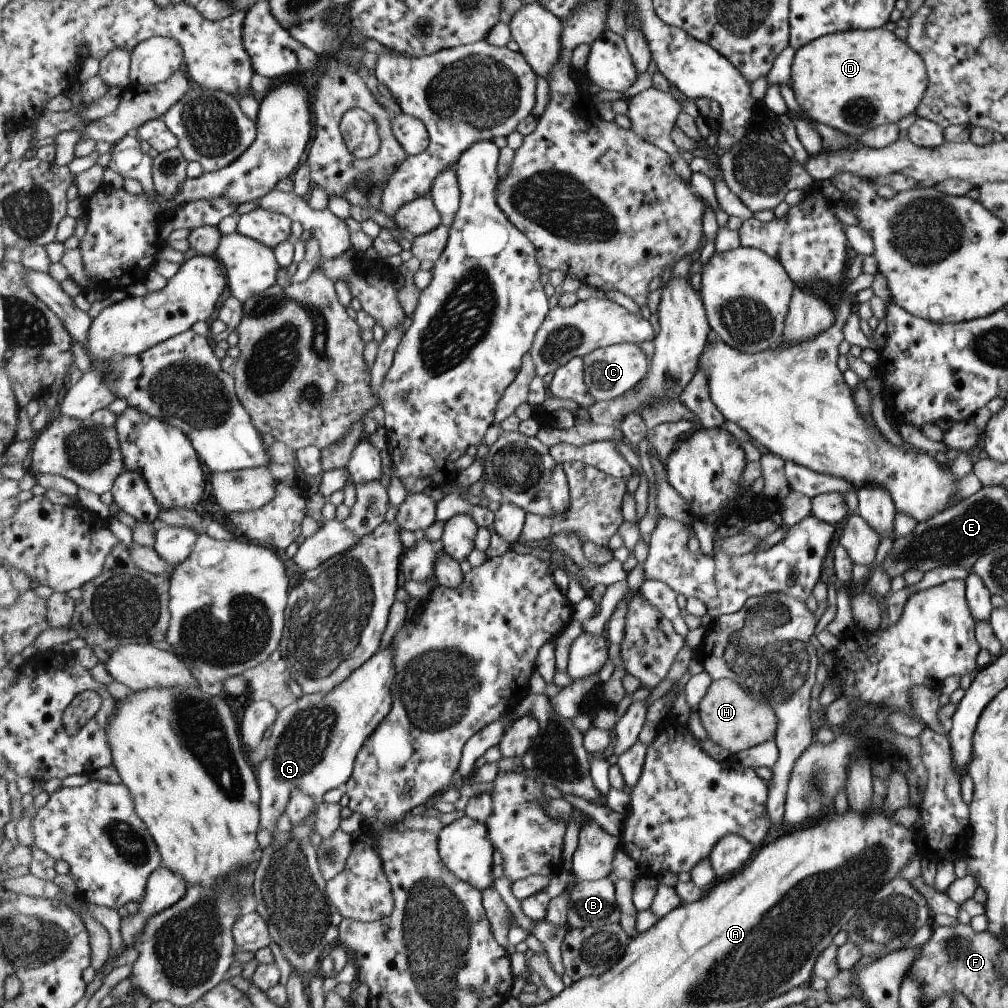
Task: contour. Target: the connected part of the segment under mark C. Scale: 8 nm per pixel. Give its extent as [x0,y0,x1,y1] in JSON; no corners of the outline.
[583,343,650,402]

